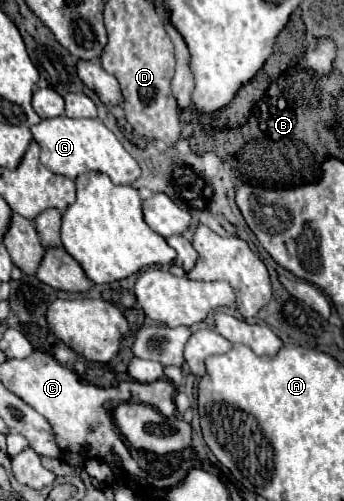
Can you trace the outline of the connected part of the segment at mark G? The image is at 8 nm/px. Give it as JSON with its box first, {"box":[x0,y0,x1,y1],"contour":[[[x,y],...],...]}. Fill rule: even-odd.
{"box":[31,116,141,184],"contour":[[[67,116],[45,118],[37,126],[33,126],[31,132],[41,148],[39,156],[41,164],[55,174],[75,180],[79,174],[95,170],[107,174],[113,184],[133,184],[141,174],[139,164],[121,146],[115,134],[97,118],[81,118],[81,120],[73,120]]]}

